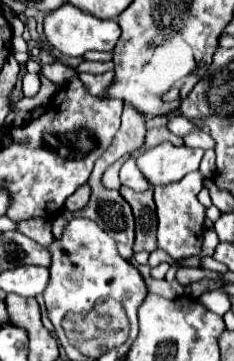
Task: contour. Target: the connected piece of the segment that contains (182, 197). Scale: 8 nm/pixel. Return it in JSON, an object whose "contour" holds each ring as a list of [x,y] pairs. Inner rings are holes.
{"contour":[[[193,171],[185,175],[181,181],[155,187],[155,203],[157,203],[157,245],[165,253],[169,253],[175,261],[195,257],[201,253],[203,245],[203,219],[205,219],[205,207],[199,203],[197,193],[203,187],[203,175],[201,171]]]}

